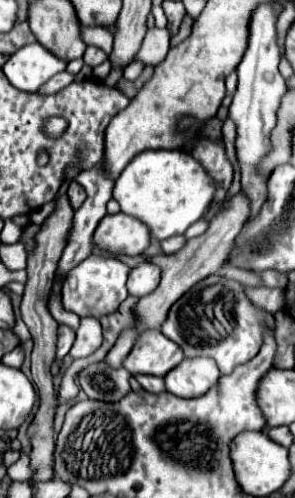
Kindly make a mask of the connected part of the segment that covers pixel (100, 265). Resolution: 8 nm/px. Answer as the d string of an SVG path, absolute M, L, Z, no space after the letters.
M88 256L82 260L74 270L68 272L64 286L62 286L62 304L66 310L78 314L80 318L92 316L100 320L106 314L112 314L118 310L118 306L126 300L126 278L130 268L114 258L100 258L100 256Z

